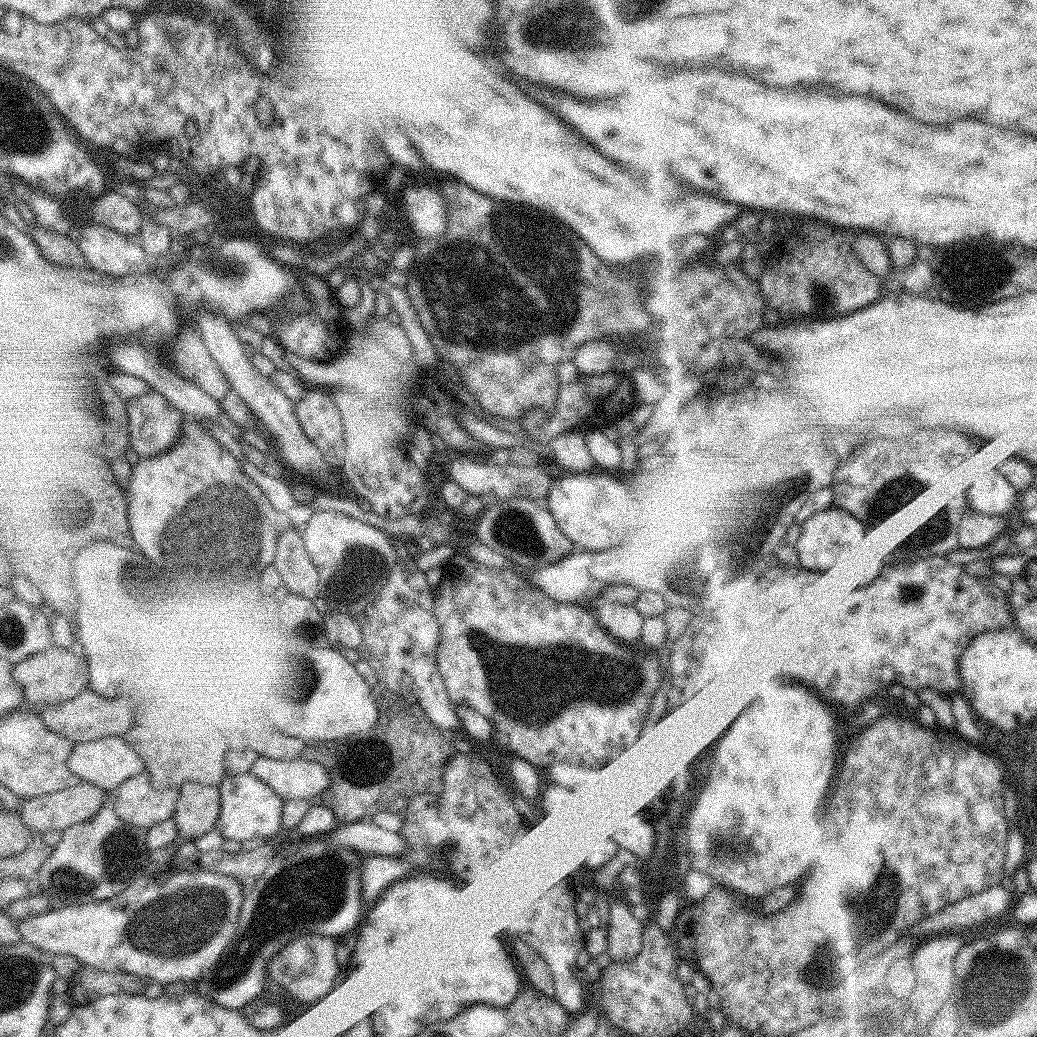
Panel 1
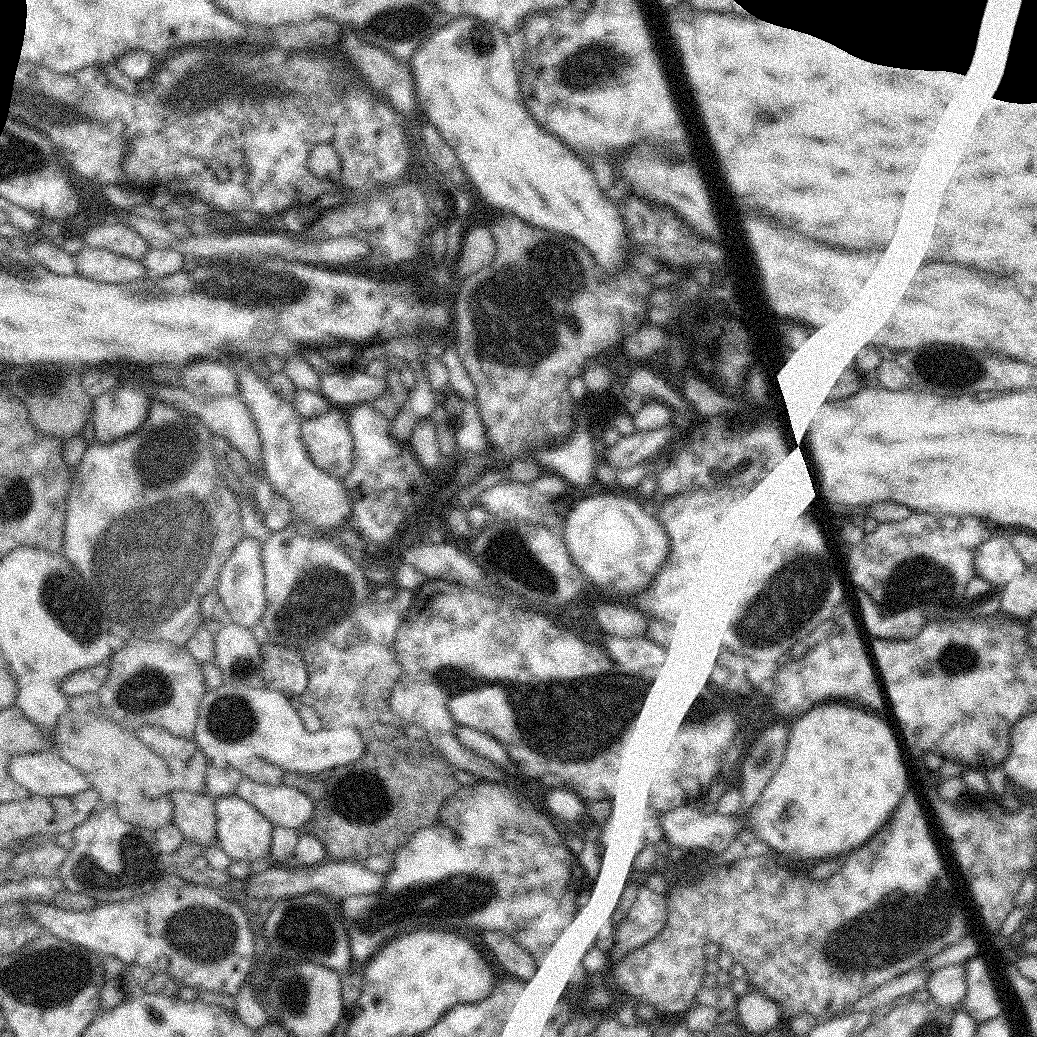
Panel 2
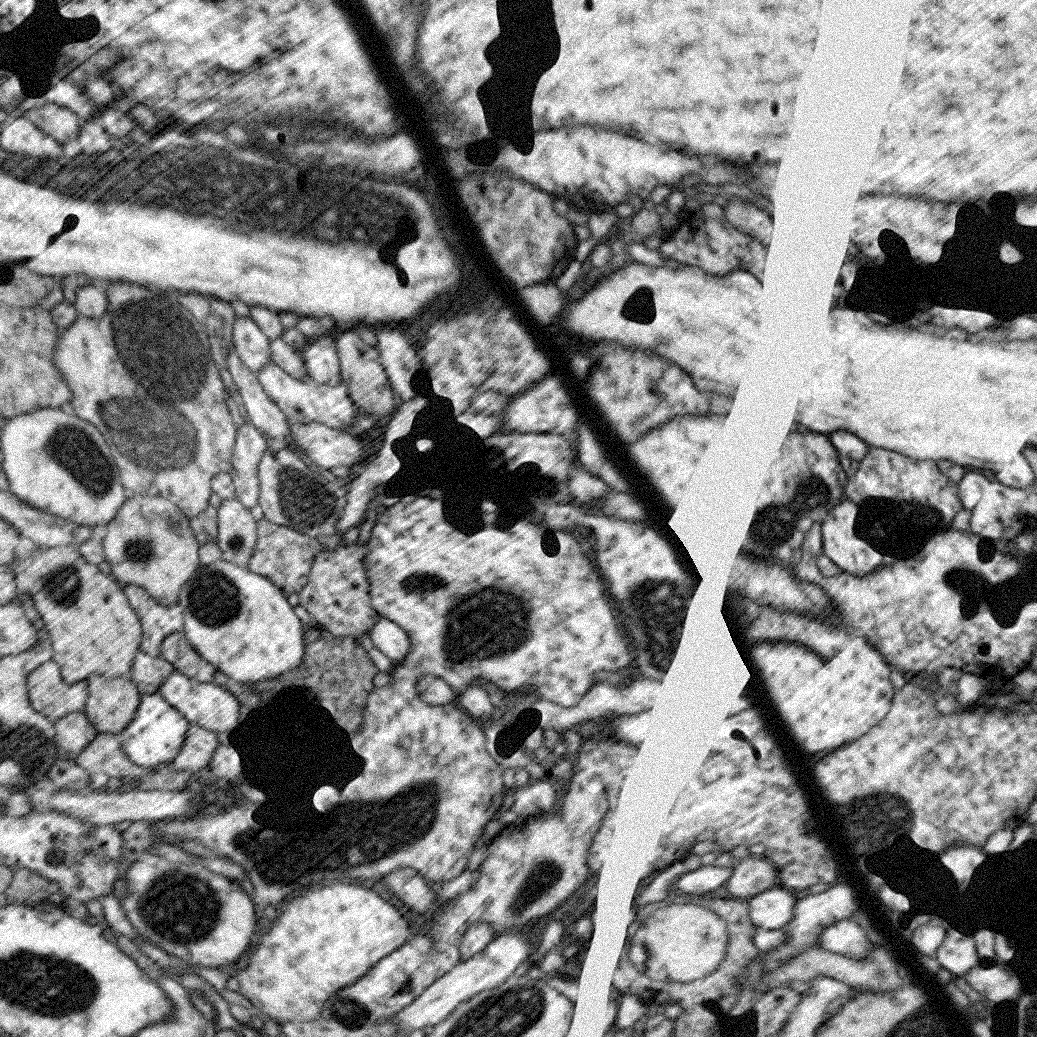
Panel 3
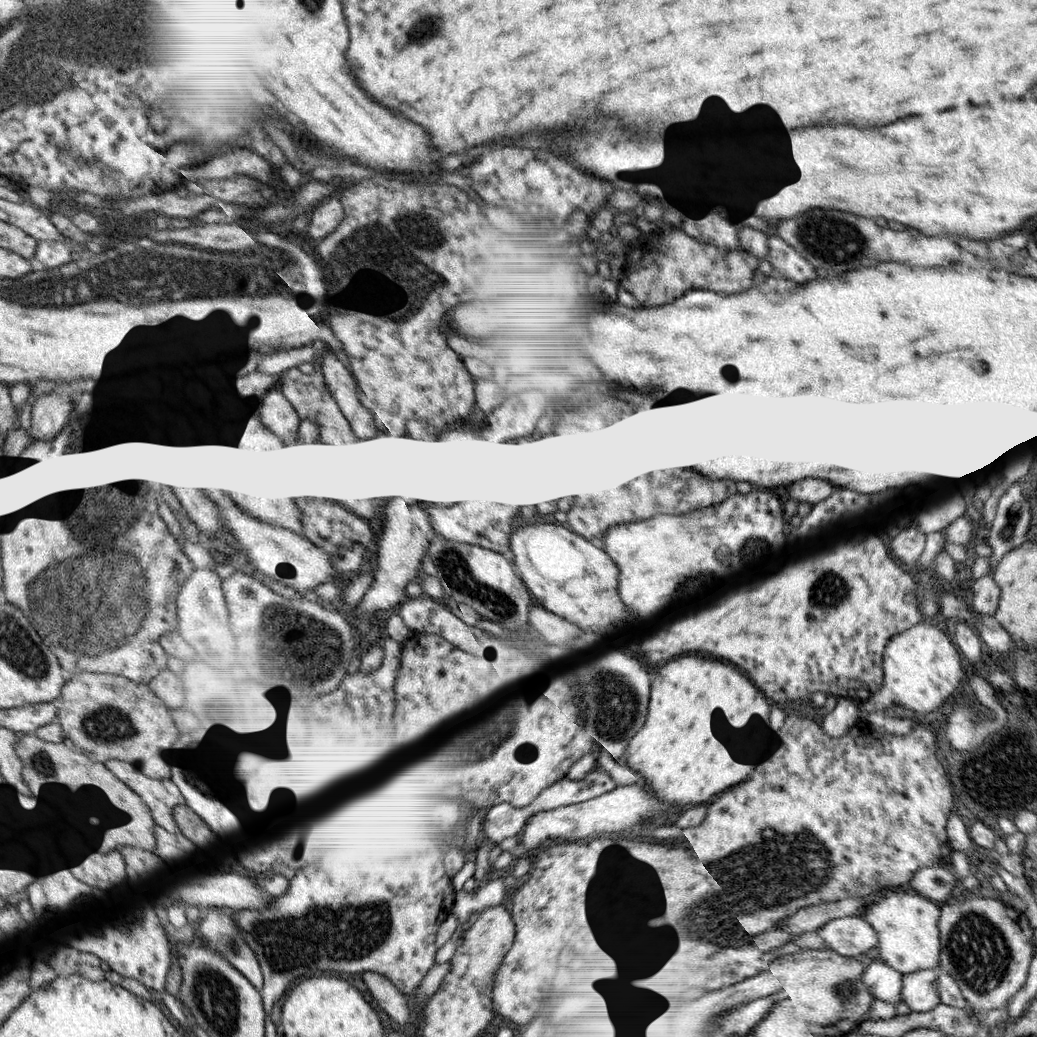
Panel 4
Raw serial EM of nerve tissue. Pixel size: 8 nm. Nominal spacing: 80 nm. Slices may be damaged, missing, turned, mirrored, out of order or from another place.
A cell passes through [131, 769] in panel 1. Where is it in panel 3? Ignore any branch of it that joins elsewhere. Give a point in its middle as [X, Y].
[6, 630]

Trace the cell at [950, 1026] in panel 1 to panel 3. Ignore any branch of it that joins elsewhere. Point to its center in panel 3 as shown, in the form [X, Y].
[956, 954]

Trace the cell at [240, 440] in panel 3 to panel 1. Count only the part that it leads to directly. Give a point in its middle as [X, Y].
[292, 558]

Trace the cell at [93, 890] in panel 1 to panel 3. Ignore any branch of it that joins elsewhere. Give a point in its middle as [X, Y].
[16, 749]

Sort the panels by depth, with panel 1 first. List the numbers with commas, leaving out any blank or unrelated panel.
1, 2, 4, 3

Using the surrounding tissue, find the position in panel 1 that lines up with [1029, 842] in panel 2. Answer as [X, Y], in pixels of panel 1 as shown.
[1005, 784]

